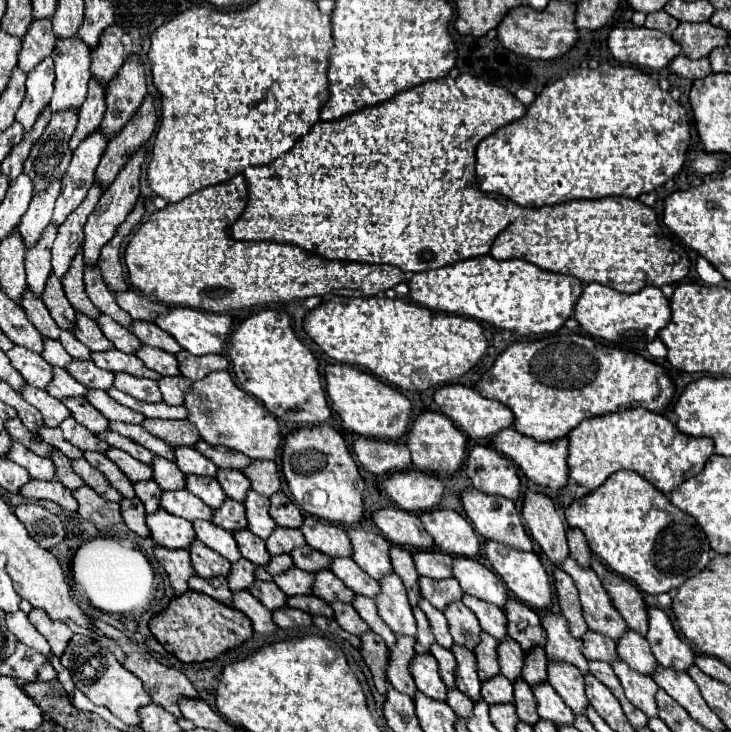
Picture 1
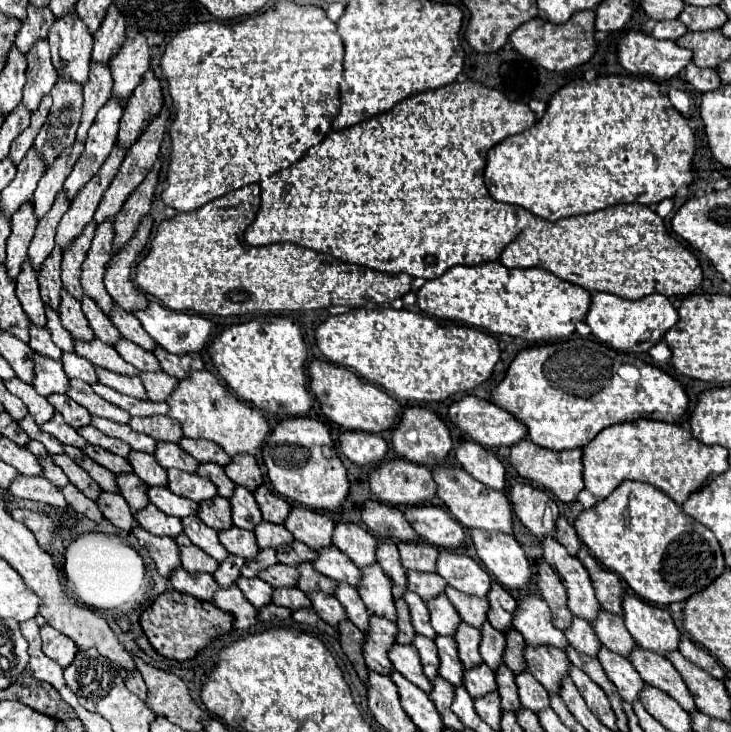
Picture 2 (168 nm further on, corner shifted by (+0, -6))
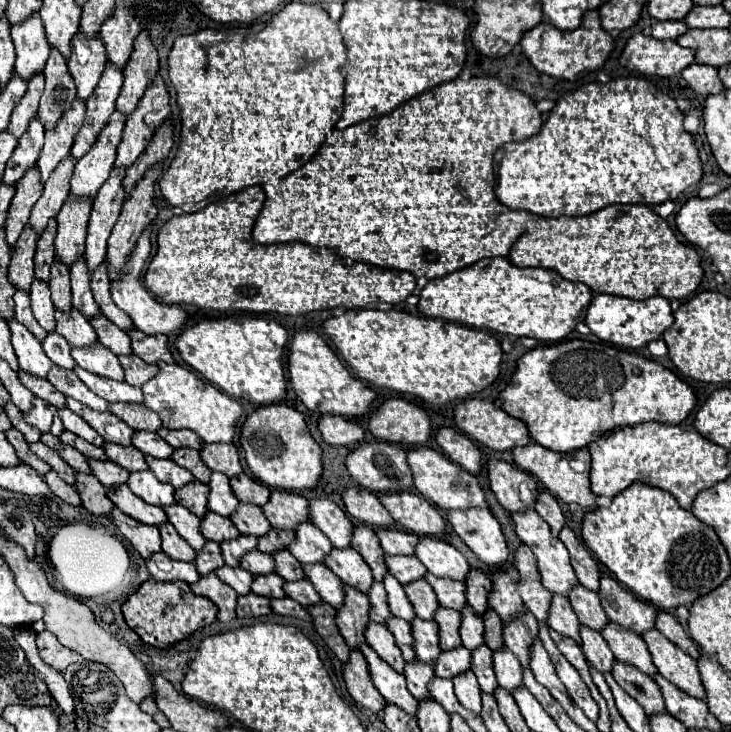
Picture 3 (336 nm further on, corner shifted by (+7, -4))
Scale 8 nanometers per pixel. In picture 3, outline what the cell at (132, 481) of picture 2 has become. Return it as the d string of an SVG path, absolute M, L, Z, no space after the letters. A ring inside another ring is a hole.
M87 459L91 473L99 479L99 483L103 487L113 487L113 485L121 485L127 481L129 471L123 469L121 465L113 463L113 461L99 461L99 459Z

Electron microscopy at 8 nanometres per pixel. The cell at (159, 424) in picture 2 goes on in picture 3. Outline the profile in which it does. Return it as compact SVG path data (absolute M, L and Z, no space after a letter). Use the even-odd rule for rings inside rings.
M111 403L109 411L135 431L157 431L161 427L157 413L139 403Z

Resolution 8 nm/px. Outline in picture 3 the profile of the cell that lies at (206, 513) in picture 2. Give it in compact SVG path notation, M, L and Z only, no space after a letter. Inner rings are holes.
M191 481L189 485L175 489L175 501L185 505L197 517L203 517L207 511L207 505L205 505L207 495L209 495L209 487L201 481Z

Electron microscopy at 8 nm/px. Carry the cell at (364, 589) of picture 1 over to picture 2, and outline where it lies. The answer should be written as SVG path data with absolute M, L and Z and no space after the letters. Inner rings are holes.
M338 547L320 549L318 555L320 557L316 559L316 563L312 563L316 571L320 571L322 575L326 575L338 583L348 583L352 587L360 585L360 581L362 581L360 569L348 557L344 557Z

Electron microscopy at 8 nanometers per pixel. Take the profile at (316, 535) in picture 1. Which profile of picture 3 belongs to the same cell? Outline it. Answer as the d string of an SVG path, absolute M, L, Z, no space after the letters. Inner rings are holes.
M273 489L269 501L261 507L261 511L277 529L295 529L301 521L309 521L307 499L291 491Z

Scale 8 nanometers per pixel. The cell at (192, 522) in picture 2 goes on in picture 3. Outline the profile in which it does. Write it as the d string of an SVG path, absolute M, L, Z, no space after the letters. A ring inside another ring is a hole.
M179 503L169 505L169 507L163 507L163 511L167 513L169 523L177 529L177 533L179 533L195 551L199 551L199 549L205 545L205 539L201 537L201 531L199 531L199 517L197 517L197 515L193 515L189 509L185 509L185 507L179 505Z

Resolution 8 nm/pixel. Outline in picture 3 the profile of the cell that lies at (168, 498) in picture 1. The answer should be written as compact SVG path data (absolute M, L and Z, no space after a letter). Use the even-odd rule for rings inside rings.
M149 469L129 473L127 485L145 503L151 503L157 507L165 507L165 505L175 503L173 501L173 487L169 483L161 483Z

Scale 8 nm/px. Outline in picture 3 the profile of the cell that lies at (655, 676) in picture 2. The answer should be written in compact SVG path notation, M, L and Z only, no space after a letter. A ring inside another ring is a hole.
M609 621L603 627L601 635L607 641L609 649L613 651L615 659L619 659L623 663L631 663L631 665L635 665L637 669L645 671L651 677L657 673L657 669L651 661L651 653L647 651L647 645L645 645L641 635L637 635L637 633L625 629L625 627L621 627L613 621Z

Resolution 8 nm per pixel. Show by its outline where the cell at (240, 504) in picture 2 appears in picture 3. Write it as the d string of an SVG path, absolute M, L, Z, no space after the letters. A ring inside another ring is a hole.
M211 473L209 479L209 497L207 497L207 509L229 517L229 513L233 513L233 509L237 509L239 501L237 497L233 497L233 491L227 483L229 479L223 473Z

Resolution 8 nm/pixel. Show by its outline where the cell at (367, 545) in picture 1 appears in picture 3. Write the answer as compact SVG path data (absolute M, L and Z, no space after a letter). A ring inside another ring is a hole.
M311 499L309 517L311 517L311 523L329 537L333 547L339 547L339 549L349 547L353 523L337 503L327 499Z

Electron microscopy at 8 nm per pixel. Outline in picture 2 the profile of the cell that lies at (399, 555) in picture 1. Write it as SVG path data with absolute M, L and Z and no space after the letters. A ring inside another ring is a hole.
M378 543L378 551L376 551L378 563L384 569L384 573L392 579L392 593L396 599L404 597L406 593L406 569L400 563L400 555L398 555L398 547L396 543Z

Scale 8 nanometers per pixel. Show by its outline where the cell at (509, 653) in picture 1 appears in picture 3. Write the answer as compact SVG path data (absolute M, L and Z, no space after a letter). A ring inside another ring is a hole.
M465 605L461 609L461 627L459 627L459 635L463 645L473 651L477 645L483 645L483 625L481 625L481 617L477 613L473 613L473 609L469 609L469 605Z

